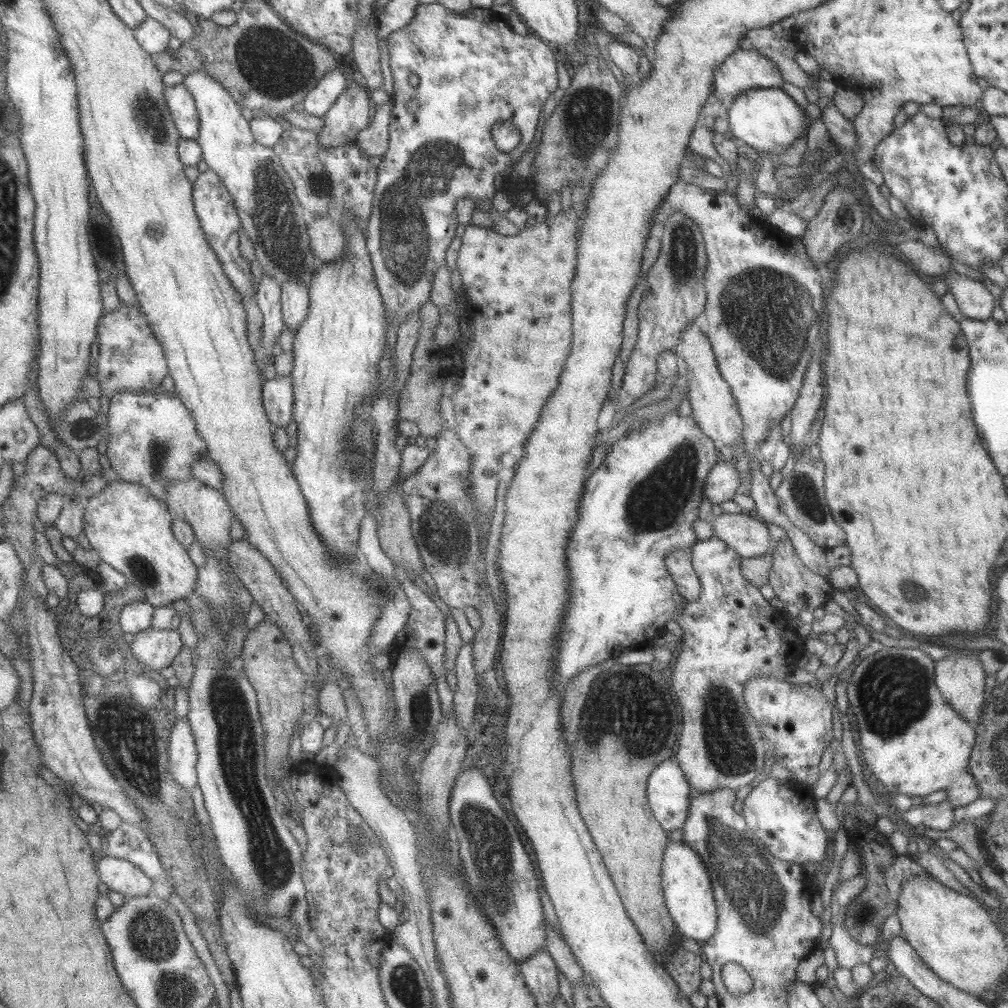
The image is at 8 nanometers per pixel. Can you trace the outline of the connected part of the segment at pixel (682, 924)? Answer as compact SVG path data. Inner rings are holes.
M668 840L662 855L660 883L667 912L676 925L675 930L684 937L706 941L716 929L716 906L711 890L711 881L703 861L684 842Z

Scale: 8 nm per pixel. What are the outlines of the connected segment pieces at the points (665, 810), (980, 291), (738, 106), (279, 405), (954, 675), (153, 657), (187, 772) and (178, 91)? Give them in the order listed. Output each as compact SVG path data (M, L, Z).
M663 760L649 773L647 804L654 819L667 834L682 829L692 794L676 761Z
M954 270L936 278L942 279L947 285L948 292L953 295L956 307L963 317L981 321L991 318L996 301L982 282L975 282L969 277L956 274Z
M781 87L747 89L733 98L732 103L723 110L723 113L727 115L729 120L728 128L734 141L747 144L755 151L766 152L766 154L781 156L787 148L793 146L793 143L804 132L805 128L804 110Z
M276 376L266 381L263 386L263 402L270 421L274 428L291 424L295 404L293 378L288 376Z
M964 649L963 653L960 653L959 651L957 651L956 653L949 653L947 657L943 657L943 659L939 659L938 661L935 661L934 662L934 676L935 676L934 683L935 683L935 686L938 688L938 691L942 694L942 697L951 705L951 708L956 712L956 714L959 715L959 717L965 719L967 723L974 725L974 724L977 724L979 720L979 715L981 715L982 706L984 705L984 700L986 699L986 694L983 691L985 690L985 686L983 685L983 680L985 680L986 674L983 672L980 660L974 657L973 655L971 655L970 653L967 654L967 651L971 651L971 650Z
M153 626L140 632L131 643L137 660L148 667L150 671L159 671L172 666L182 649L181 634L175 630L159 630Z
M186 718L178 719L170 739L170 771L183 790L190 792L199 786L198 763L200 760L195 736Z
M183 82L166 87L167 104L182 138L197 139L200 135L201 118L194 94Z

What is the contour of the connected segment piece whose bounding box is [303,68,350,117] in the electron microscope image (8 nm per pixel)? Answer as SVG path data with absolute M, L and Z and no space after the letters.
M341 68L327 74L306 96L306 100L303 102L304 110L315 116L325 116L349 86L350 81L347 79L346 71Z

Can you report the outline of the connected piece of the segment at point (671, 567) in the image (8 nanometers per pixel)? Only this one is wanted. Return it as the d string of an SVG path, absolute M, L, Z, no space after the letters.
M673 549L664 556L667 572L684 600L695 601L700 595L700 582L691 562L692 549Z

